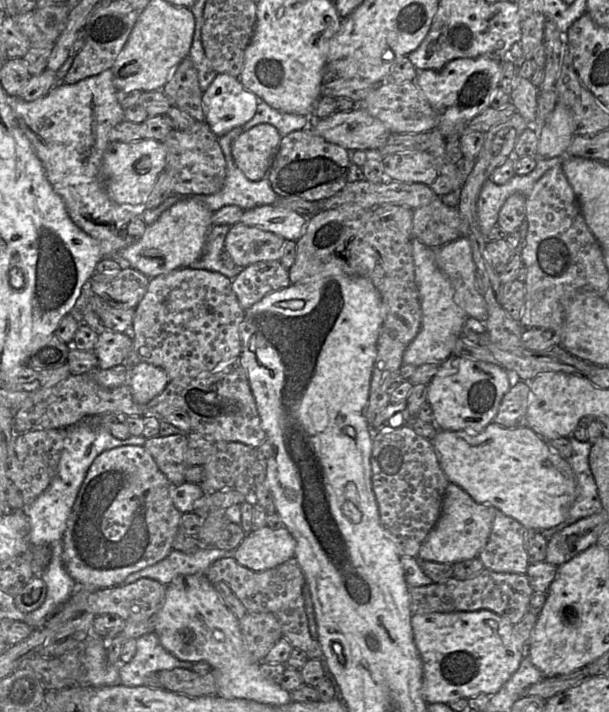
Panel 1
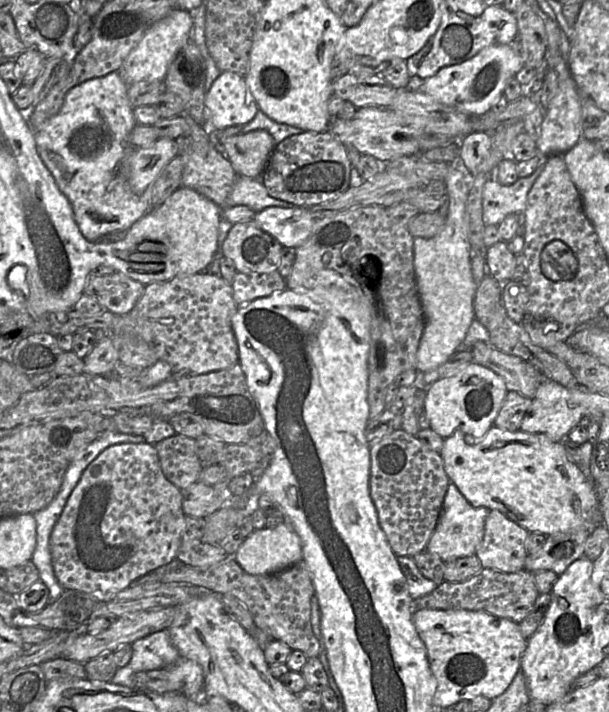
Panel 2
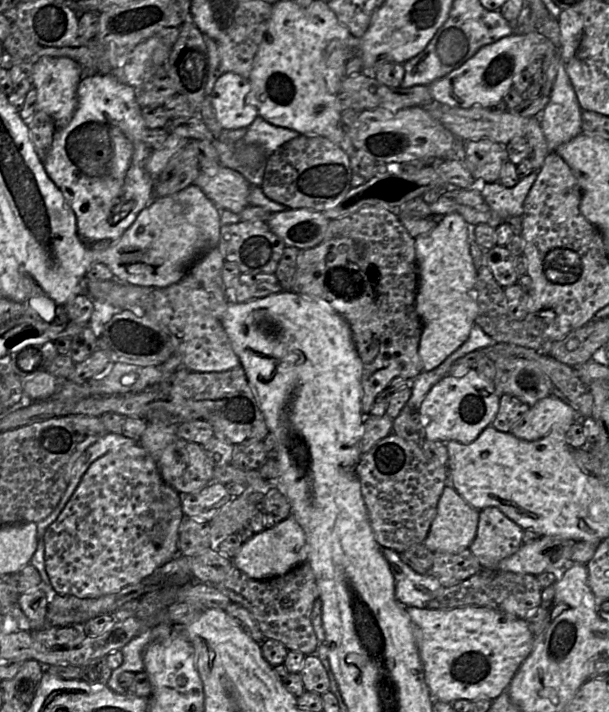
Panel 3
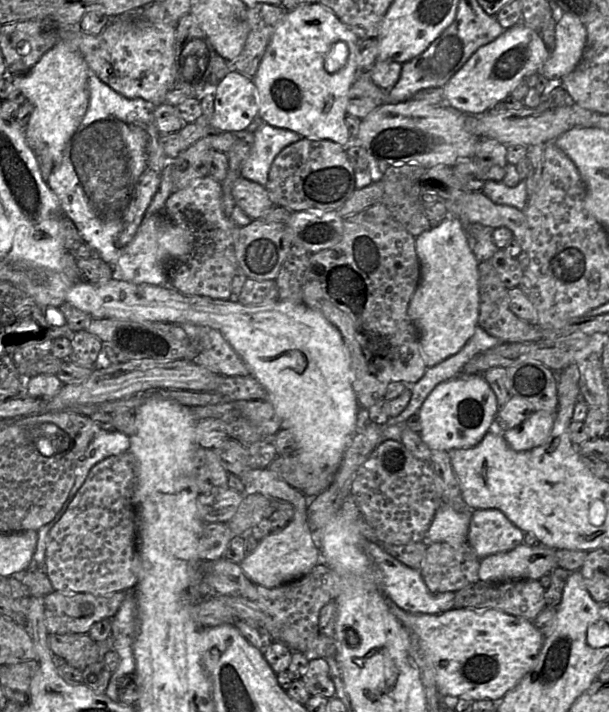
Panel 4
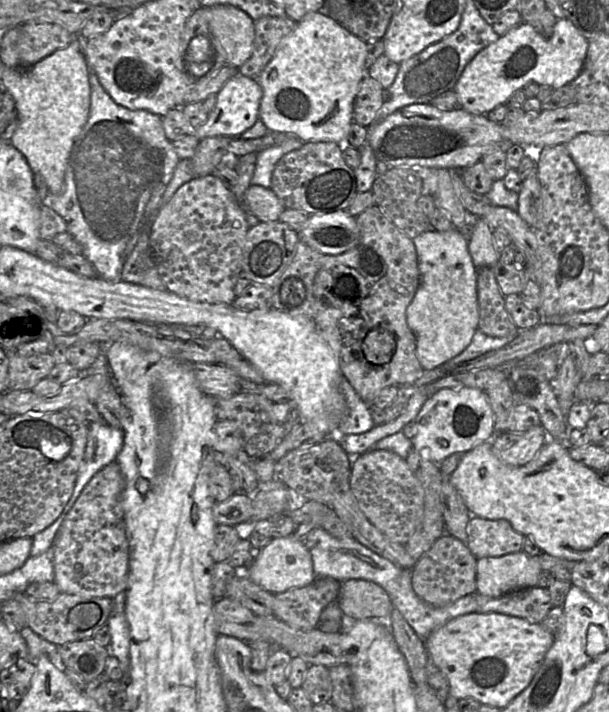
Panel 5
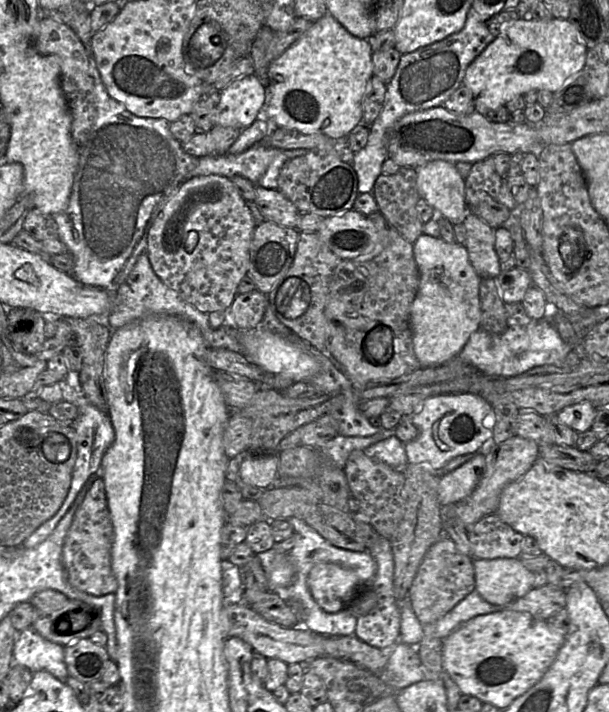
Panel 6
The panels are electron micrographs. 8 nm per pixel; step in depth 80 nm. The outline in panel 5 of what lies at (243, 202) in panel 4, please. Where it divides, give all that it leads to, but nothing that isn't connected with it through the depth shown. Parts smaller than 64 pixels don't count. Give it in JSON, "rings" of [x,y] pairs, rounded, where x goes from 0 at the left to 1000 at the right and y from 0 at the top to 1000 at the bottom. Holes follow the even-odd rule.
{"rings":[[[425,260],[409,261],[402,270],[402,281],[427,312],[458,310],[460,302],[470,294],[445,264]]]}

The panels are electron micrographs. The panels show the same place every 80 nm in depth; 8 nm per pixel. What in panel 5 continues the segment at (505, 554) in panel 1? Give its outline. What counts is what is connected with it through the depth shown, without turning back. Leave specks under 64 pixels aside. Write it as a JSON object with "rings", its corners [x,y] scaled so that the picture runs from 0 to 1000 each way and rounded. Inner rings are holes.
{"rings":[[[773,725],[767,749],[767,767],[783,785],[818,782],[859,771],[860,753],[828,729]]]}

